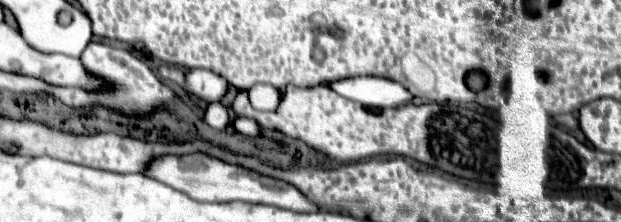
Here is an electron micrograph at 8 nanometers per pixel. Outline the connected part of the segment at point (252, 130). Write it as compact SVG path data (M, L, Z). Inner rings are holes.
M237 118L235 120L235 128L237 128L237 132L247 134L247 136L257 136L259 134L259 126L251 118Z

